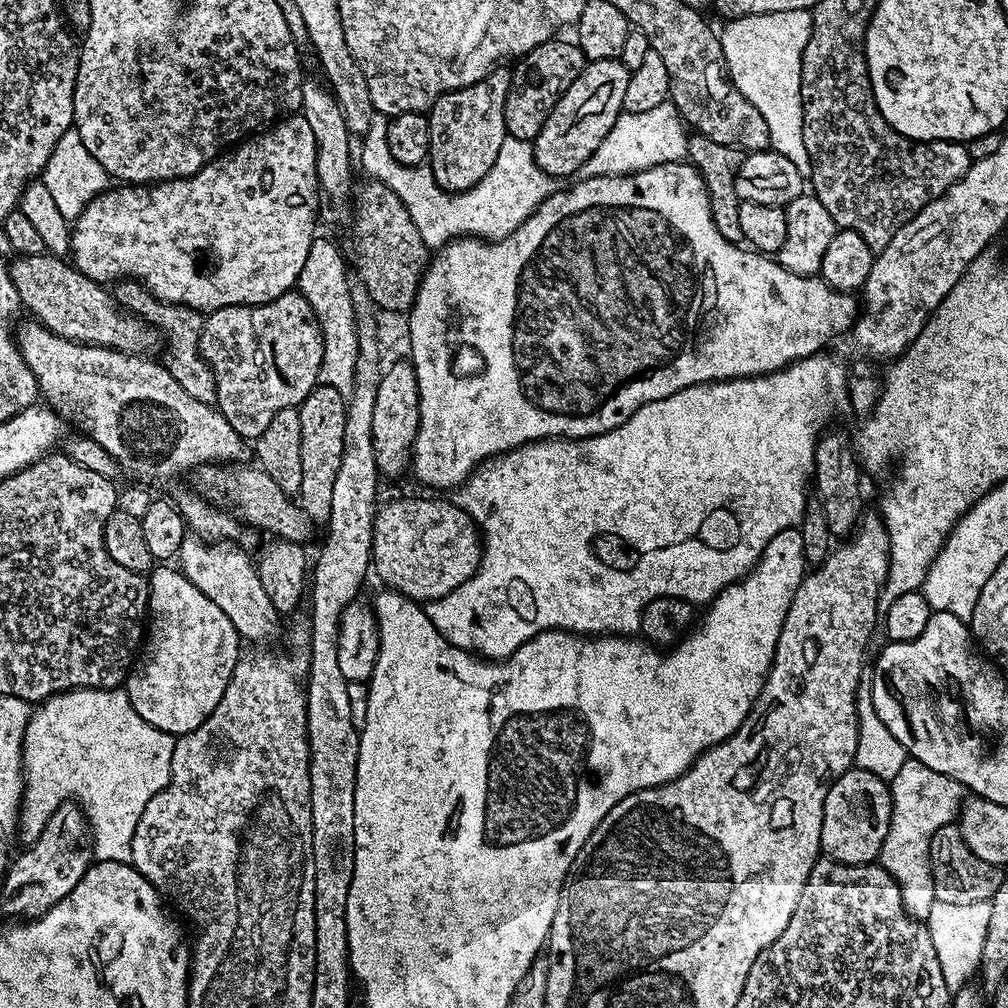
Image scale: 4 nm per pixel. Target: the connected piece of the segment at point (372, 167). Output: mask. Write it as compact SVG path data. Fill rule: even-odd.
M373 122L370 126L362 138L364 145L358 148L359 167L360 164L364 167L365 177L379 180L402 198L406 210L415 215L418 234L422 234L425 242L447 242L457 238L479 238L485 242L501 240L518 230L518 226L522 226L532 211L554 191L553 177L538 166L530 140L505 135L502 150L498 150L498 158L494 158L494 166L490 166L486 178L465 192L448 192L438 186L431 167L406 166L394 159L390 146L386 146L387 129L384 122Z

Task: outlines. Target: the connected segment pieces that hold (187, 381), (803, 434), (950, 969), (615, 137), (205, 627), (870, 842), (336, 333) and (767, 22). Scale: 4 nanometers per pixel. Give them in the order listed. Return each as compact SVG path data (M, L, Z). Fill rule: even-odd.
M125 278L119 281L115 285L114 292L114 299L123 311L133 316L141 317L149 328L155 330L162 337L162 344L164 340L164 348L168 351L168 357L163 357L162 363L174 378L174 382L178 382L178 386L182 386L182 390L186 390L186 394L190 394L190 398L198 398L198 402L215 405L218 398L218 386L214 382L214 370L210 370L206 358L202 358L200 353L200 335L202 334L205 313L193 308L187 308L181 304L171 304L165 300L159 300L154 294L150 294L145 290L144 285L135 278Z
M817 354L815 356L807 356L801 360L796 360L793 364L787 364L785 368L781 368L778 372L767 372L765 376L736 376L732 380L716 380L713 384L695 384L689 388L678 390L674 394L670 394L666 398L658 398L654 402L646 402L641 404L638 410L634 410L634 414L630 414L630 418L626 418L626 422L622 422L622 426L618 426L614 430L610 430L601 436L587 436L581 440L570 440L567 438L553 438L551 440L536 440L533 444L524 444L521 448L512 448L508 452L501 452L499 456L492 457L491 460L486 460L480 464L468 477L463 486L457 487L454 492L454 503L462 510L466 510L466 514L470 514L470 518L475 522L476 527L480 530L482 537L482 551L480 554L480 565L476 573L466 582L462 582L462 586L458 586L454 590L450 590L450 594L446 594L437 600L427 601L426 611L430 622L434 622L434 626L442 635L451 642L454 646L464 648L470 653L473 653L481 658L489 660L503 660L504 657L514 654L514 650L518 650L518 646L522 646L530 638L534 638L539 632L551 632L559 630L562 632L575 632L577 634L636 634L640 632L640 615L643 614L644 607L652 599L658 599L662 596L673 596L678 599L691 601L693 605L707 605L719 589L730 586L735 580L740 580L747 574L751 568L756 565L758 558L762 554L762 550L766 550L768 540L774 534L786 530L787 528L799 525L804 519L805 511L810 503L810 480L816 467L816 442L820 439L825 431L826 425L820 420L828 420L836 412L836 404L840 404L849 399L848 385L849 377L844 377L844 368L840 364L836 364L836 360L832 356L824 356L825 354Z
M936 899L934 906L930 906L930 914L926 921L928 933L934 942L934 951L938 954L938 966L942 966L942 978L946 978L946 986L951 992L957 992L979 973L982 945L986 943L989 922L990 903L986 900L955 904Z
M671 102L654 106L643 114L621 112L614 122L610 134L602 138L598 150L586 158L580 167L579 175L586 176L625 176L631 172L641 172L659 164L679 164L688 154L689 133L680 119L680 112Z
M153 567L148 581L148 610L146 613L146 639L142 651L133 663L126 681L126 691L134 710L150 726L172 736L185 736L190 730L198 730L206 718L222 702L222 694L226 694L226 682L230 682L230 674L234 674L234 666L242 655L242 637L234 630L234 622L222 614L222 609L214 606L198 586L194 586L185 577L179 567Z
M859 770L844 772L826 794L820 839L823 855L837 864L873 863L890 830L891 818L892 794L885 780Z
M313 239L310 254L306 254L306 266L302 266L298 291L314 309L314 315L320 322L320 335L324 338L324 361L320 367L319 383L347 393L356 377L356 356L360 353L356 337L356 311L352 308L348 293L350 277L344 273L344 260L330 241L320 239Z
M782 10L757 16L738 16L727 23L719 38L722 60L732 83L739 87L747 100L758 106L758 114L768 120L771 151L790 158L801 172L811 173L806 138L802 138L802 54L806 50L806 42L810 42L811 11Z

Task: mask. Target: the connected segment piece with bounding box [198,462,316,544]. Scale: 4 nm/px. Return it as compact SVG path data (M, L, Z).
M226 462L223 464L203 465L198 472L200 484L204 488L202 494L210 502L228 506L233 504L236 508L234 514L237 519L245 522L248 527L263 528L279 540L294 541L296 543L309 543L309 539L316 531L315 524L309 516L301 510L300 506L285 494L274 478L270 478L263 468L248 464Z

